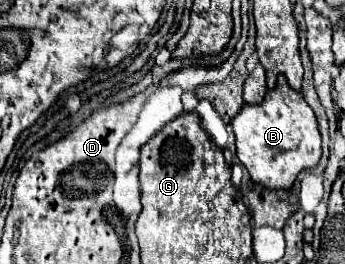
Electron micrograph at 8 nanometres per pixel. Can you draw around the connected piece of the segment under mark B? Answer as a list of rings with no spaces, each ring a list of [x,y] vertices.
[[[278,76],[276,88],[268,90],[262,104],[244,104],[244,108],[232,120],[232,128],[236,134],[240,162],[250,172],[250,178],[268,190],[292,188],[296,176],[302,170],[314,168],[322,156],[320,132],[314,112],[304,102],[302,94],[288,86],[286,76]]]

